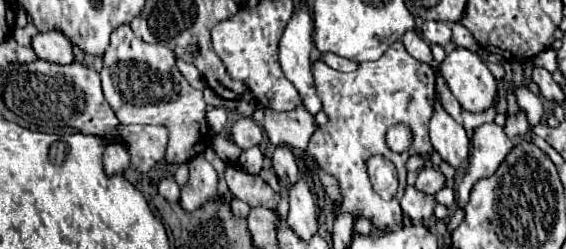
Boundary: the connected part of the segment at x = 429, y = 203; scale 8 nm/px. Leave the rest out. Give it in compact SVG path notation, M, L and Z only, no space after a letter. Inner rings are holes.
M407 186L403 198L401 198L401 208L403 214L409 216L413 222L421 222L421 220L429 220L433 216L433 208L435 208L435 198L429 194L423 194L421 190L417 190L415 186Z

